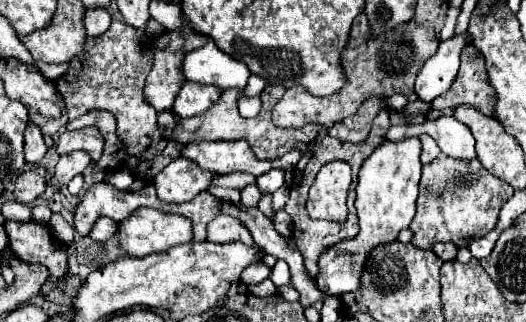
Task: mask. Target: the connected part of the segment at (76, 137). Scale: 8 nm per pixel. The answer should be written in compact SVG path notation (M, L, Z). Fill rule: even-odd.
M85 126L81 130L65 132L65 134L59 136L59 142L57 142L59 154L69 154L69 152L75 152L75 150L85 150L93 158L93 162L101 160L103 146L105 146L103 134L95 126Z

